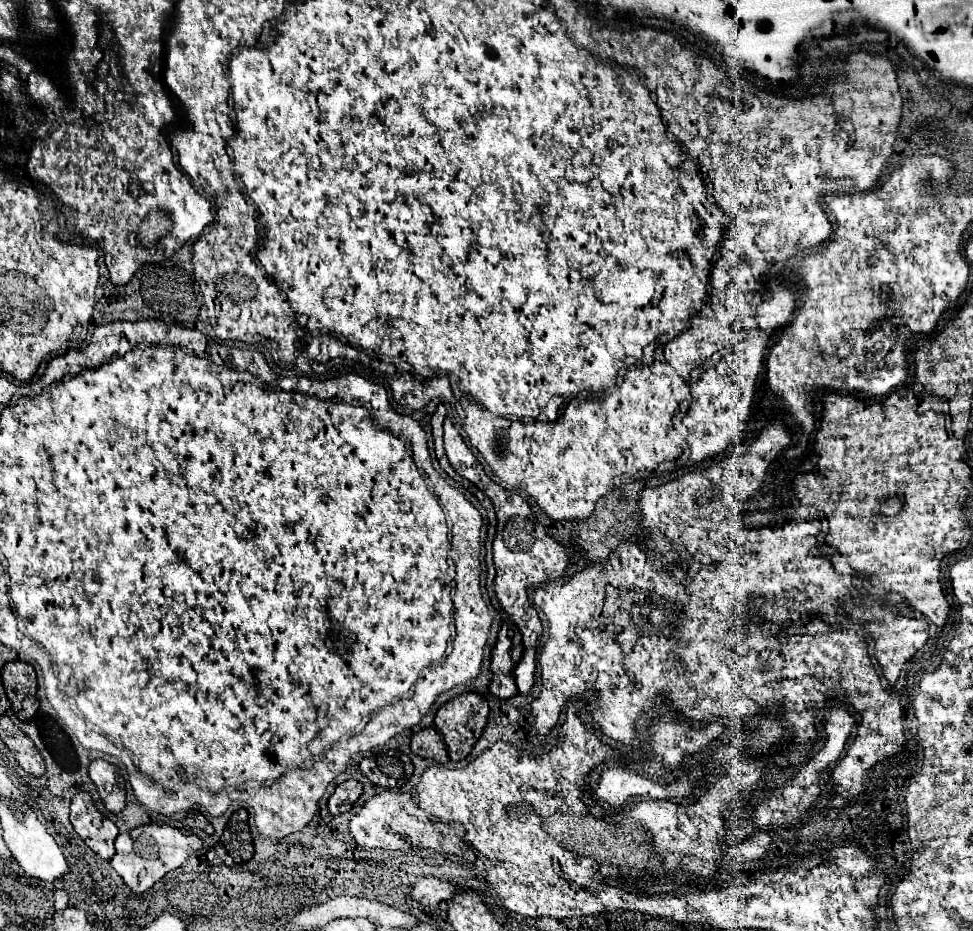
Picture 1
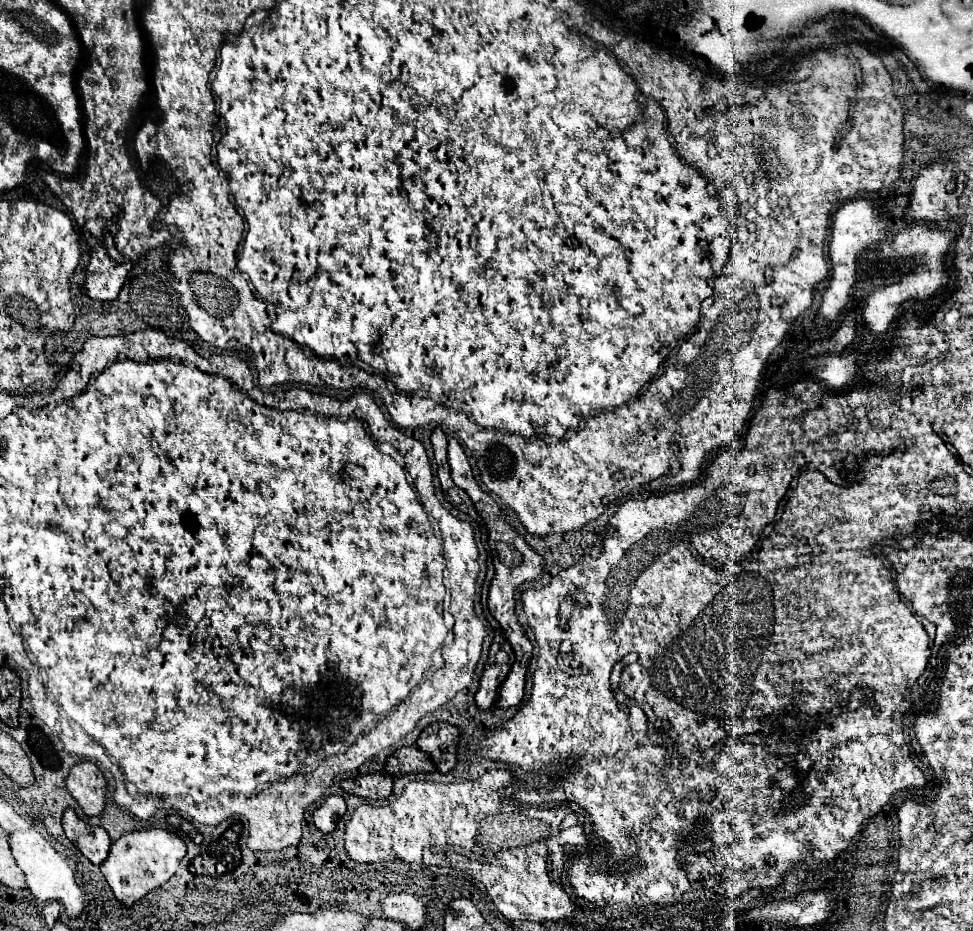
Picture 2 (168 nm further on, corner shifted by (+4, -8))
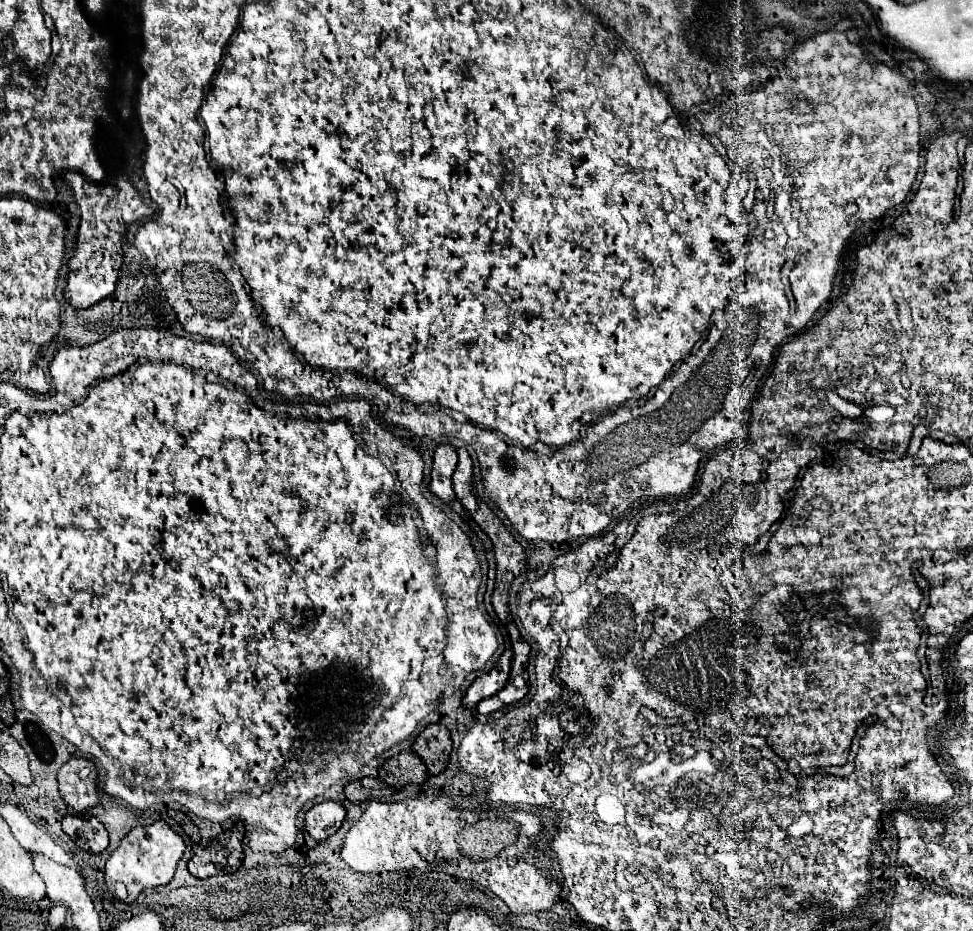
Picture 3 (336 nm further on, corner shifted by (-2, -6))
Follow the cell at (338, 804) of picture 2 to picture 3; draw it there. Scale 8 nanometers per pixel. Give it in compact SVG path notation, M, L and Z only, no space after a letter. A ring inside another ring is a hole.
M322 802L312 806L306 812L304 828L314 840L322 842L340 828L344 816L346 816L346 810L340 802Z

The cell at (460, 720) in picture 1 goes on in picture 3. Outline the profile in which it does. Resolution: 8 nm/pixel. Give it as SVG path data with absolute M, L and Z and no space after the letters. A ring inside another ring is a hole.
M430 724L418 734L416 742L412 744L412 750L418 758L422 758L430 776L444 772L448 756L452 752L448 728L444 724Z

